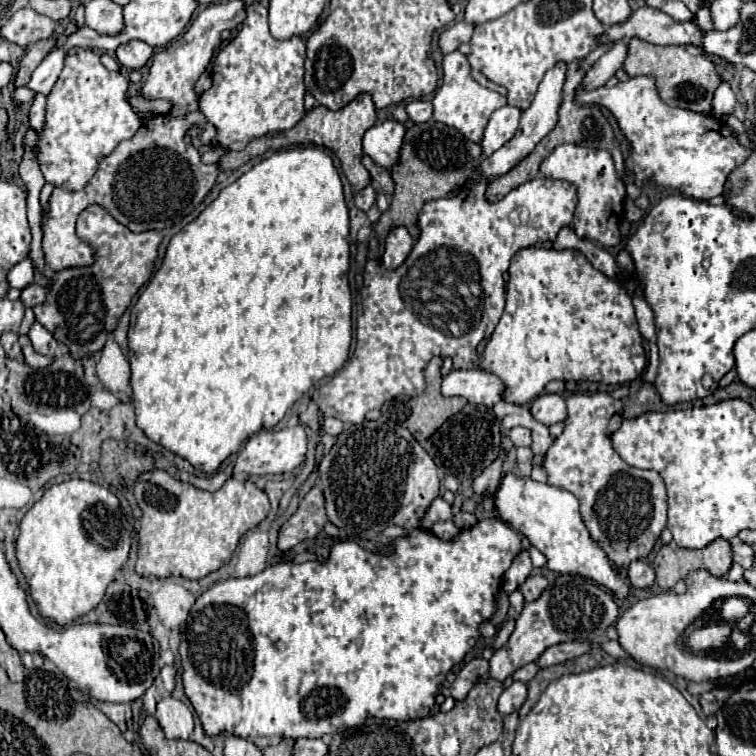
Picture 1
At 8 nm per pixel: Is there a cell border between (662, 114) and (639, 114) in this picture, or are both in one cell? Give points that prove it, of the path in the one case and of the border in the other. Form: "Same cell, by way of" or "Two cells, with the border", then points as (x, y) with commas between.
Same cell, by way of (650, 106)

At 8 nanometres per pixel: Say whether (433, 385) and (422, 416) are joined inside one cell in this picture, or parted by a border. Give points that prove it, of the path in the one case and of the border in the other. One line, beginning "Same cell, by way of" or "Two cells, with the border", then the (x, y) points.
Same cell, by way of (431, 401)

